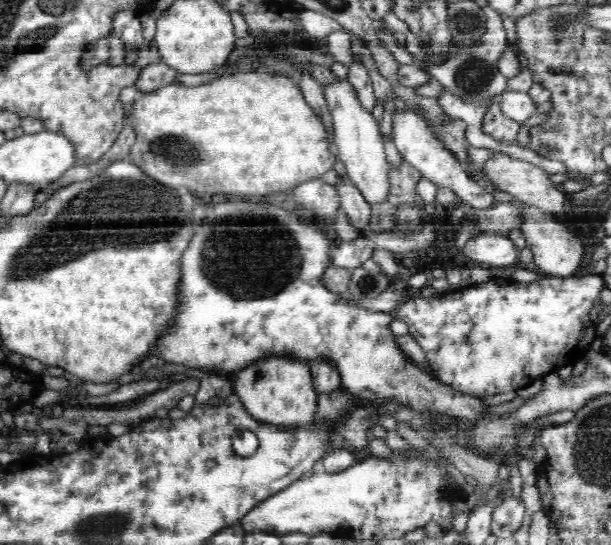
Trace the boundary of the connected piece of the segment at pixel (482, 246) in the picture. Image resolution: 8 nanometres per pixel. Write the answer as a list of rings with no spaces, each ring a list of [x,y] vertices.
[[[485,233],[470,238],[462,251],[465,261],[495,269],[517,265],[519,251],[508,235]]]

